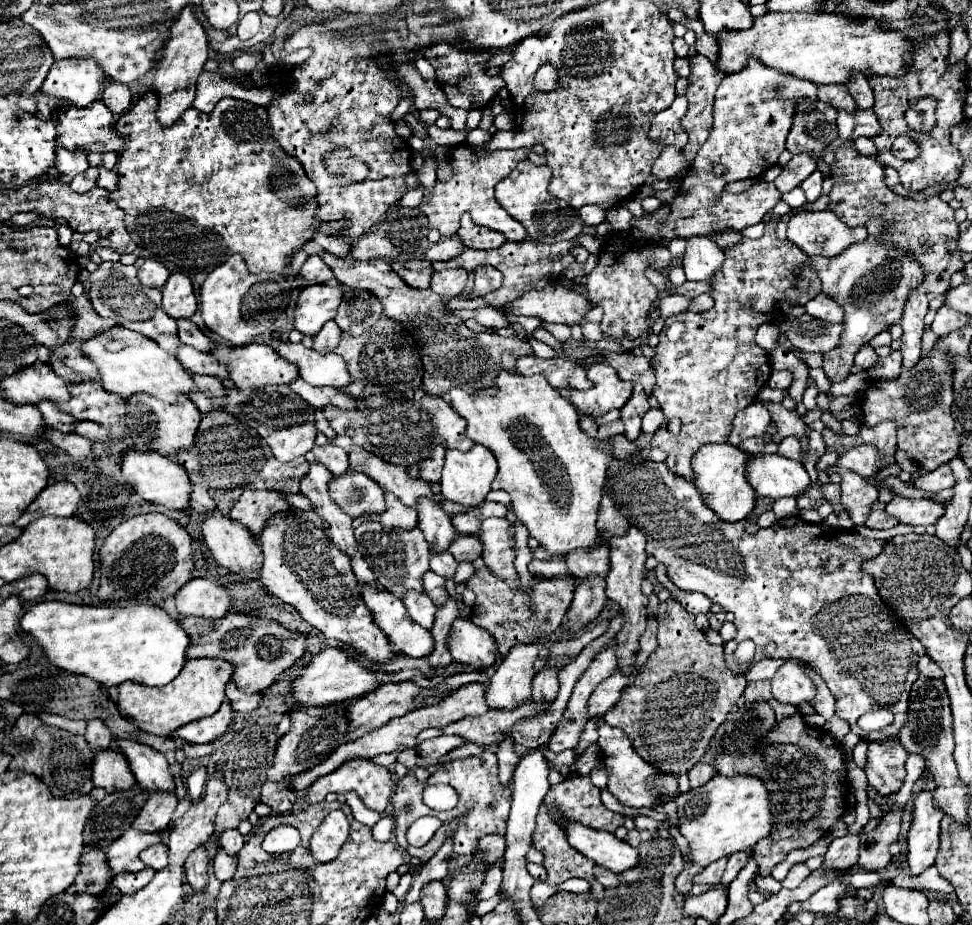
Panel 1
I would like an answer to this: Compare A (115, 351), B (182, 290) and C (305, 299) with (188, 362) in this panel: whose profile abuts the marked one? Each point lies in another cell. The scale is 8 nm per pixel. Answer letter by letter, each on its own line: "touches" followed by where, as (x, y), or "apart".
A: touches (181, 364)
B: apart
C: apart

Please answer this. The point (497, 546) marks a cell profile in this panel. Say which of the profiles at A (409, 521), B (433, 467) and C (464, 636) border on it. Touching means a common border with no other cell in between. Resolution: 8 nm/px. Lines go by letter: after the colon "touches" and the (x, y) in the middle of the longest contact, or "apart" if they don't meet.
A: apart
B: apart
C: apart

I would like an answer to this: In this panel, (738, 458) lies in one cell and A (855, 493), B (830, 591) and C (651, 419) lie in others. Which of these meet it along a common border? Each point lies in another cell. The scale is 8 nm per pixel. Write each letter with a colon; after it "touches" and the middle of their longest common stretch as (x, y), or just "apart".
A: apart
B: touches (714, 510)
C: apart

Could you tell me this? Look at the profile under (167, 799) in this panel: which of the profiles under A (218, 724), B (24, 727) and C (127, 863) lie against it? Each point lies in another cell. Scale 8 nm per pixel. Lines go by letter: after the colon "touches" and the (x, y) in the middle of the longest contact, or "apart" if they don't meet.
A: apart
B: apart
C: touches (148, 831)

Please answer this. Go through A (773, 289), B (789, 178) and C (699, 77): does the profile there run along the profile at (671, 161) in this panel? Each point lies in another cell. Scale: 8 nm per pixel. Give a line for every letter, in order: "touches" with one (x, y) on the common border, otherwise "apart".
A: apart
B: apart
C: touches (684, 157)

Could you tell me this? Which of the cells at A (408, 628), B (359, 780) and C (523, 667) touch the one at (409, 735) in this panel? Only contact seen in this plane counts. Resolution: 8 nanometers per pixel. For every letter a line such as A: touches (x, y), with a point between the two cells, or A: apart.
A: apart
B: touches (338, 766)
C: touches (486, 698)

